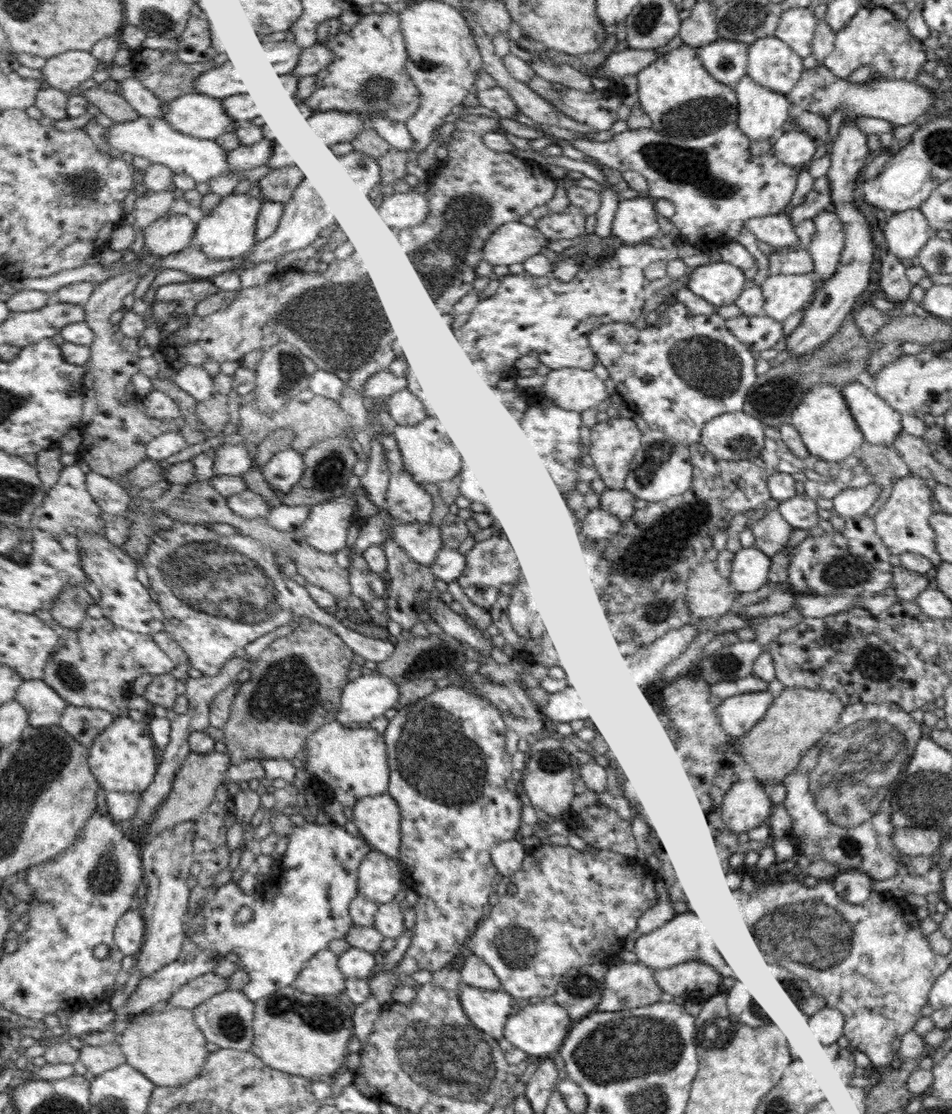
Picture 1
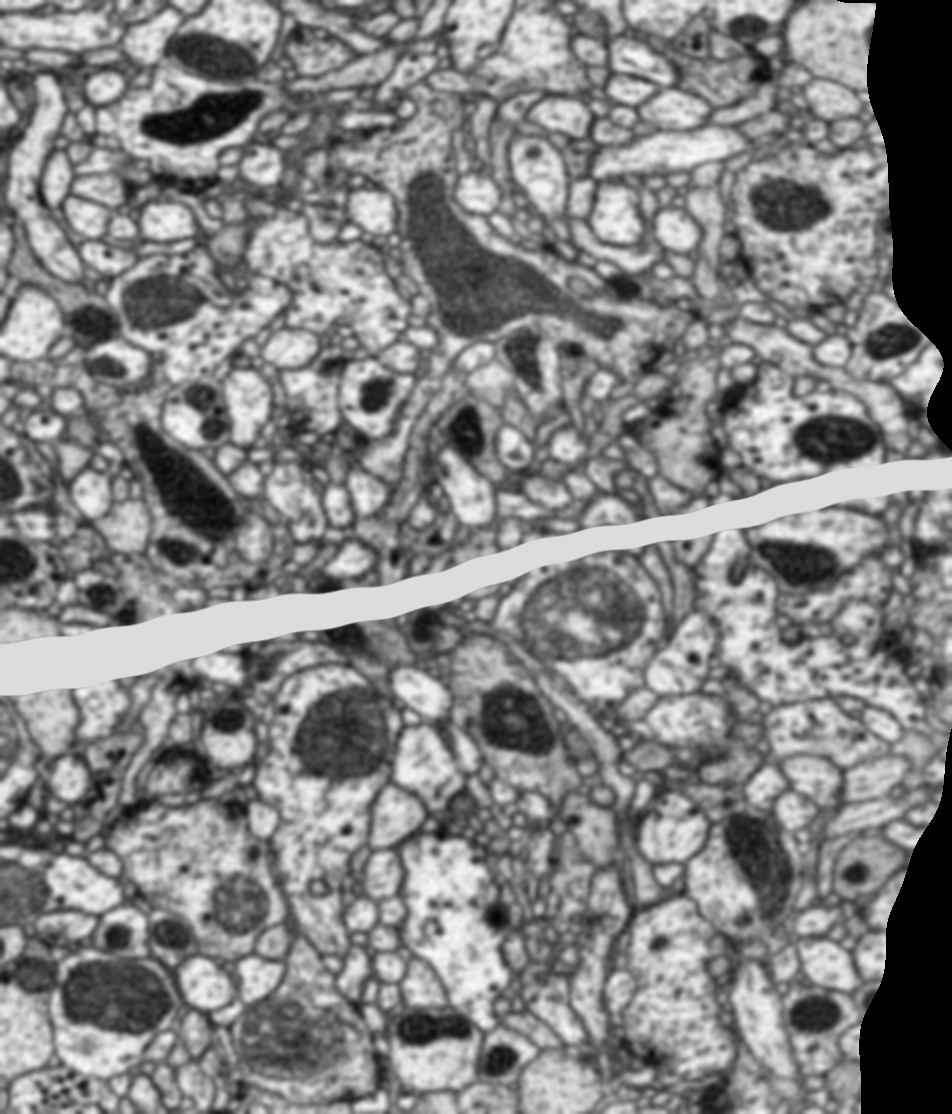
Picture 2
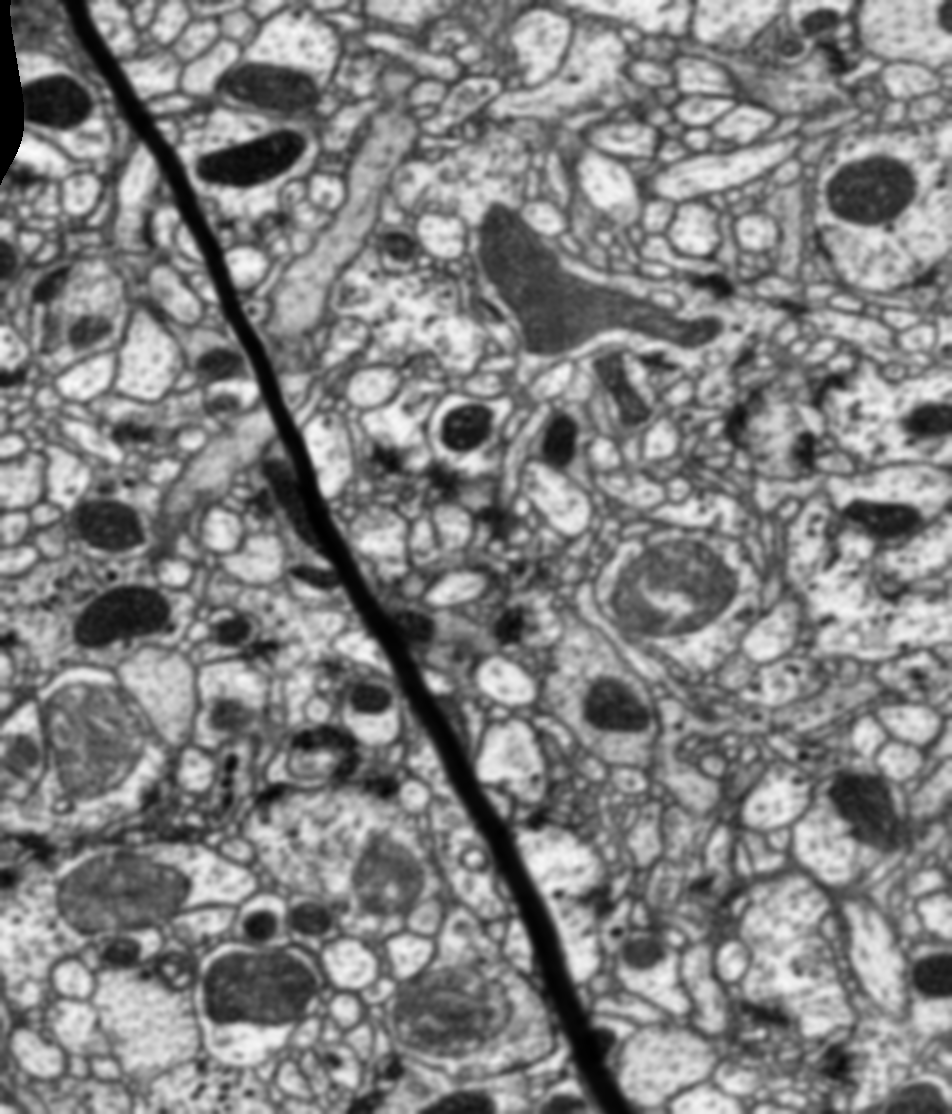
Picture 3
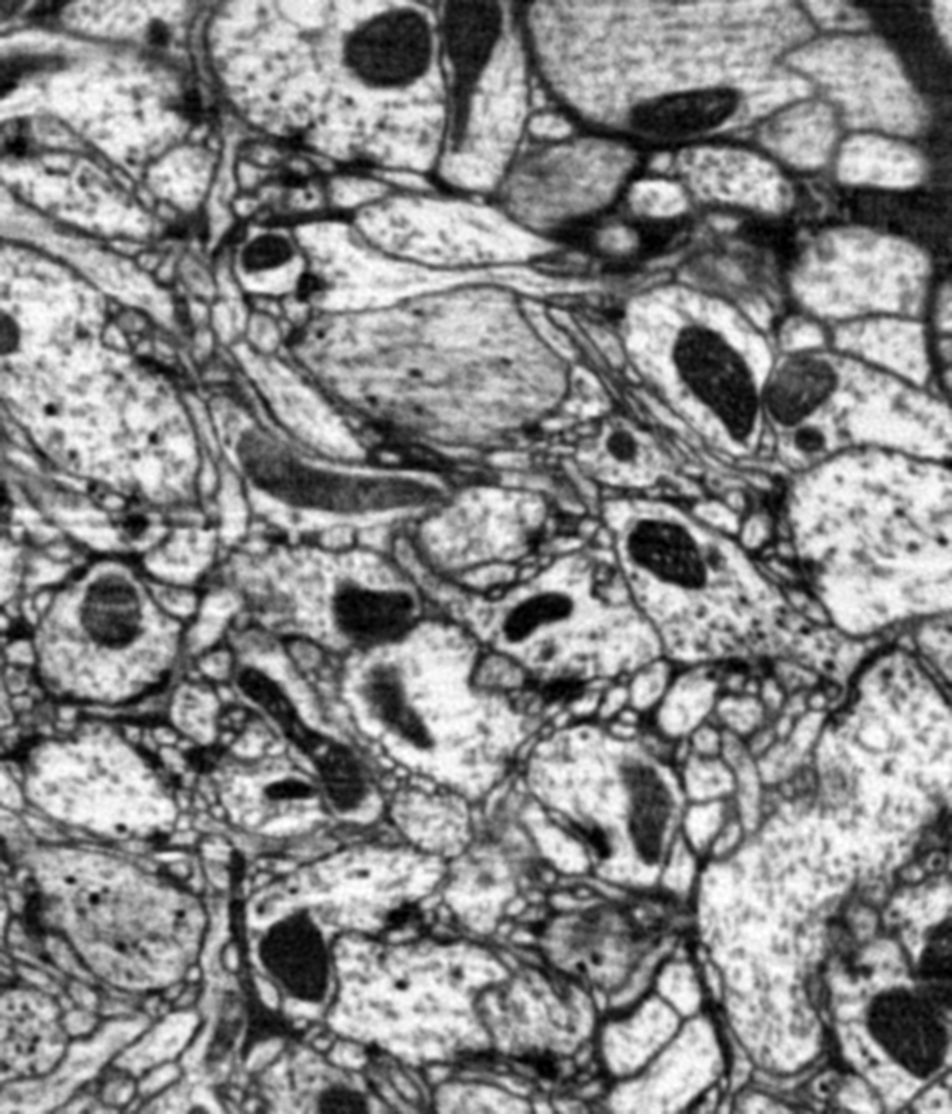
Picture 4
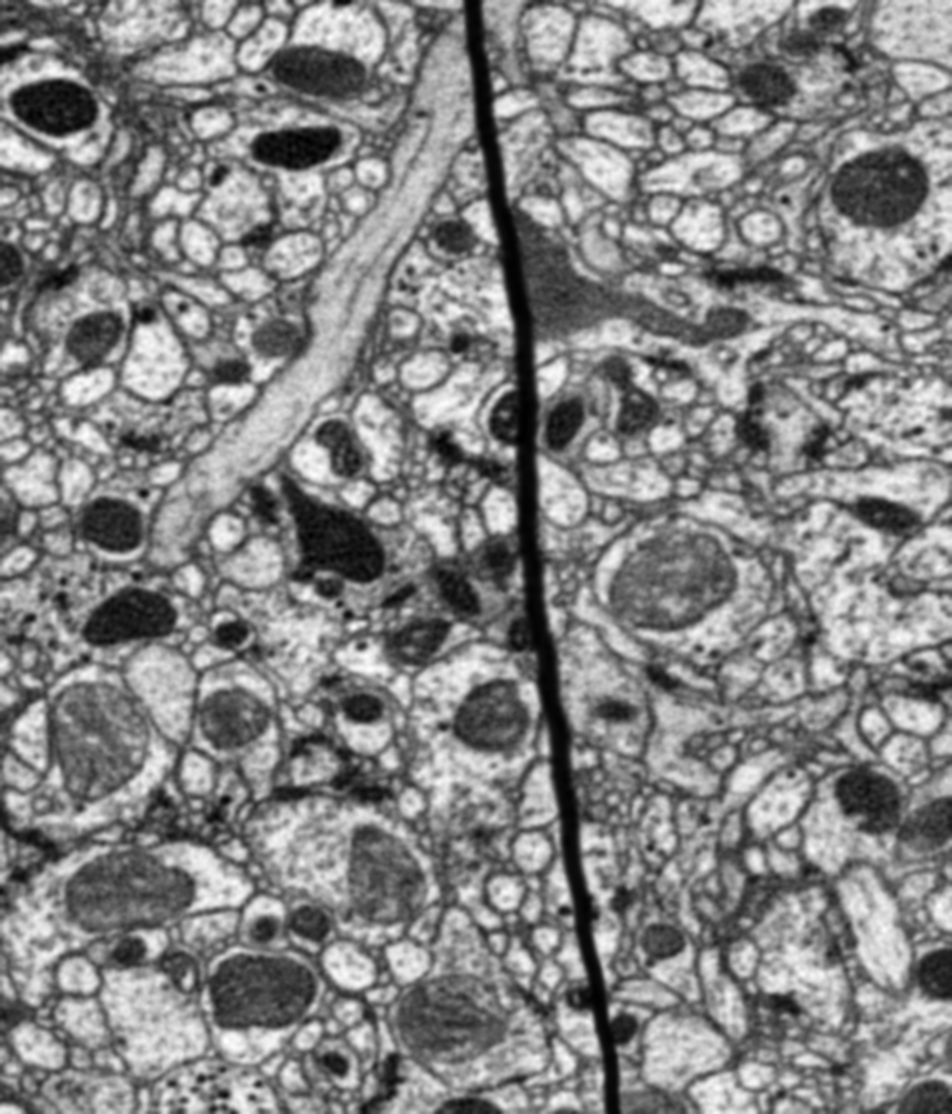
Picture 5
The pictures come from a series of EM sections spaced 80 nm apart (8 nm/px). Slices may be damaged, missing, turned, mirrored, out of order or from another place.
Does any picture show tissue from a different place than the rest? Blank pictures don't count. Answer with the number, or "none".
4

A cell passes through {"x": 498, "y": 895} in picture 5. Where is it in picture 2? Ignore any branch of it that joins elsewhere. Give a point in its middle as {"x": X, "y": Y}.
{"x": 364, "y": 914}

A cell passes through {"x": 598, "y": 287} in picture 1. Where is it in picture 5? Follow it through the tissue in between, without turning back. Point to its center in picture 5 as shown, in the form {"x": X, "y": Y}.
{"x": 466, "y": 300}

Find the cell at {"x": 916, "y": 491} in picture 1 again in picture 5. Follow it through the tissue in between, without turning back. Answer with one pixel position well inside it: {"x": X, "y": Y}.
{"x": 76, "y": 479}

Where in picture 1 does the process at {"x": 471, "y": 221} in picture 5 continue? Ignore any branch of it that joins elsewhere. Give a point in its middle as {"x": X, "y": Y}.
{"x": 511, "y": 244}

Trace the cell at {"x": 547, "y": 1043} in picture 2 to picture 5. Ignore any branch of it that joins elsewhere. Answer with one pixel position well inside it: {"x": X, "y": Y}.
{"x": 642, "y": 990}

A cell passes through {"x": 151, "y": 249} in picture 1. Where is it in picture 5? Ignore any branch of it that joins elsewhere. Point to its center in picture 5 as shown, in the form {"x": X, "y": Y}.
{"x": 759, "y": 228}

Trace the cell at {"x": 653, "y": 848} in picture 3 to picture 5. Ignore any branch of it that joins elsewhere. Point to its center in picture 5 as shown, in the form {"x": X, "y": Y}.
{"x": 657, "y": 841}

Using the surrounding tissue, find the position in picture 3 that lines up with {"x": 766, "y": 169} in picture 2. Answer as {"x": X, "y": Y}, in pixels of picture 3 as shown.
{"x": 848, "y": 161}

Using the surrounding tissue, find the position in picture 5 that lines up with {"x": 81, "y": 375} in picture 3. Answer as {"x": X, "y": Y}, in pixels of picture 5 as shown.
{"x": 89, "y": 377}

